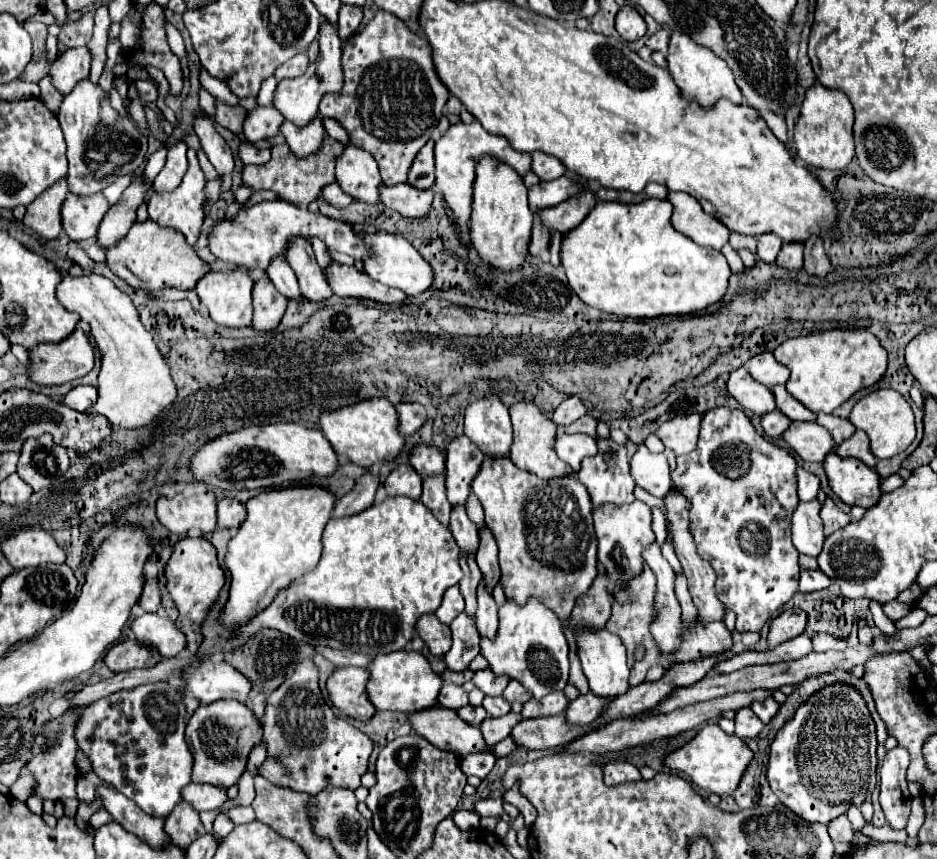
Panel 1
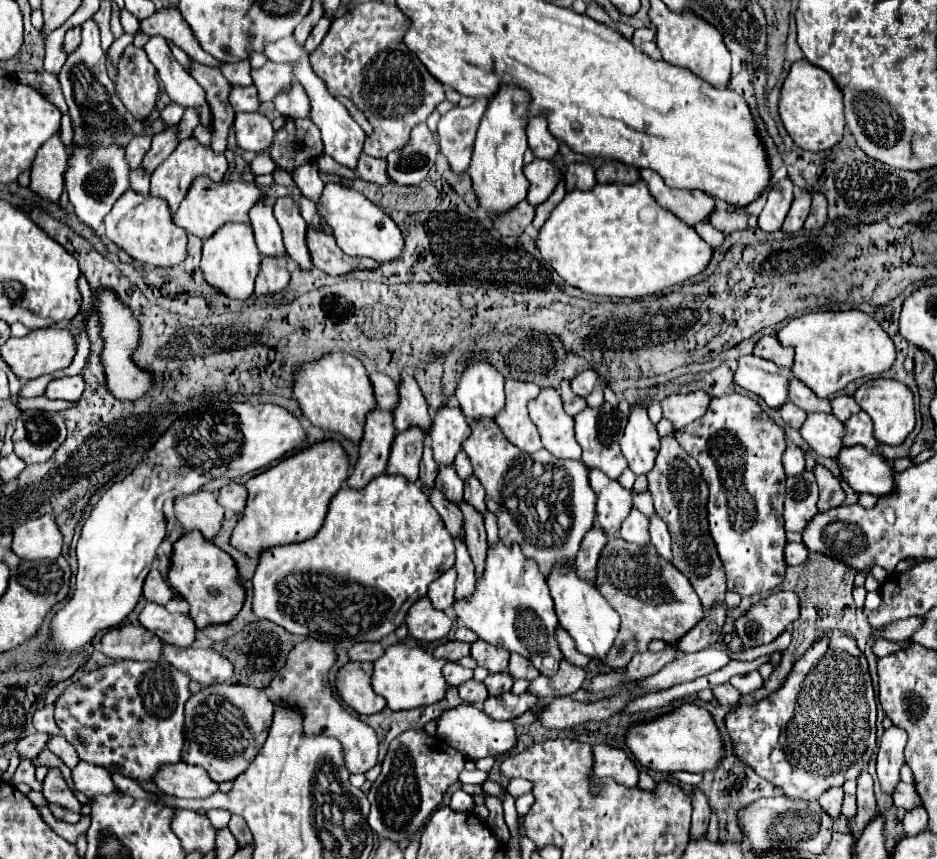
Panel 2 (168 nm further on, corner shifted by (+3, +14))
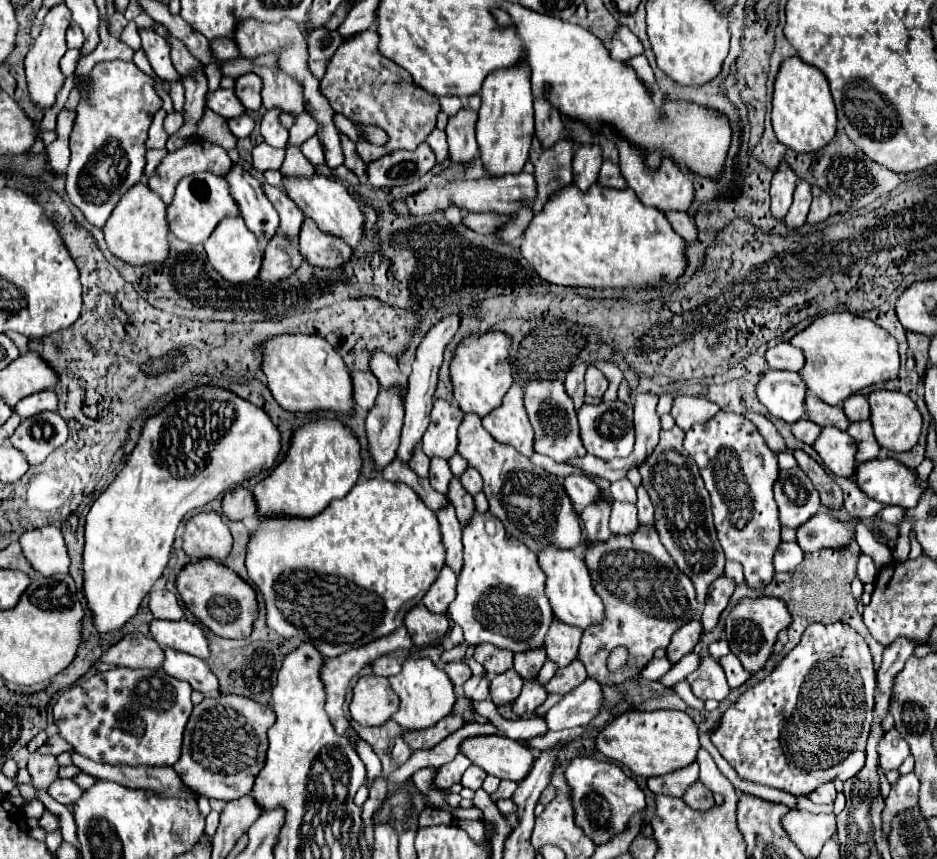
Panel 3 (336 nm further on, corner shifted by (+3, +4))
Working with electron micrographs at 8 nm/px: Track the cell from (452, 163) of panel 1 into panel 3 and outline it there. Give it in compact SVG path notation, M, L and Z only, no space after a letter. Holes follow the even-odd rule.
M462 108L456 116L450 118L446 126L448 146L450 146L450 160L458 164L468 164L478 154L478 144L474 138L474 126L476 126L478 114L470 108Z

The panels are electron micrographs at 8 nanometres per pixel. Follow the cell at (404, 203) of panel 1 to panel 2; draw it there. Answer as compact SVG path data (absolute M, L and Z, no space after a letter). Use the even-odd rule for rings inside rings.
M360 154L358 158L358 176L366 182L374 182L374 184L390 184L388 176L386 176L386 162L380 160L380 158L372 158L368 154Z

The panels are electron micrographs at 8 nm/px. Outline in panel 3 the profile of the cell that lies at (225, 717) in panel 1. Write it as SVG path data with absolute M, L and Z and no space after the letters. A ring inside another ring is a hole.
M244 696L204 698L194 706L184 730L182 756L174 764L178 776L198 794L216 800L236 800L252 790L254 778L266 760L266 732L274 724L272 708Z

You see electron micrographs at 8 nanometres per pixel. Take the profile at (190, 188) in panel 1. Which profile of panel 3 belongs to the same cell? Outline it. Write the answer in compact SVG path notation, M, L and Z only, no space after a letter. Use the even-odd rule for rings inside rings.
M196 138L192 144L176 152L168 152L160 162L160 166L154 170L154 174L150 176L148 186L166 204L170 204L170 200L174 198L174 190L184 176L190 176L196 172L212 172L224 178L232 164L234 162L230 160L224 148L210 144L202 138Z

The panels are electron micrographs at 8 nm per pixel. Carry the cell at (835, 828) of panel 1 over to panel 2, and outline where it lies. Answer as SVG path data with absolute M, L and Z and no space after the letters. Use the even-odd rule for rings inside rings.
M832 786L818 798L818 802L832 818L838 818L840 816L840 808L842 808L842 798L844 798L842 788L840 786Z

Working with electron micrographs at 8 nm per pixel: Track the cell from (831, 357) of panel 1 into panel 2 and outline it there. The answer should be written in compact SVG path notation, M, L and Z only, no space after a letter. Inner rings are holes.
M860 310L846 312L810 312L788 322L778 340L796 348L794 376L800 378L818 398L830 398L856 378L882 374L890 370L896 360L896 348L892 338L882 326Z

